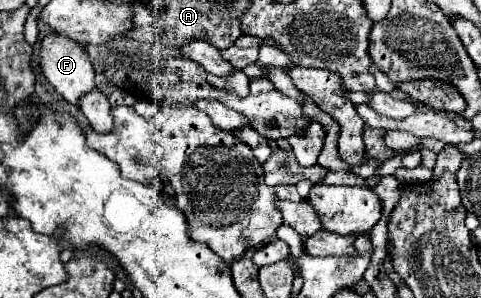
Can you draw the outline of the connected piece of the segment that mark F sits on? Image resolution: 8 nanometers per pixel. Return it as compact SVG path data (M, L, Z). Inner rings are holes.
M49 34L43 38L41 42L41 68L45 78L53 84L53 88L69 102L69 104L79 104L79 100L93 92L95 86L95 70L87 58L87 54L83 52L81 44L61 36L61 34Z

